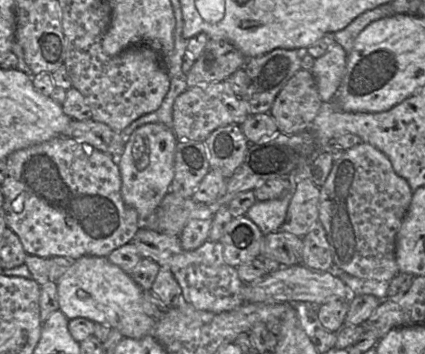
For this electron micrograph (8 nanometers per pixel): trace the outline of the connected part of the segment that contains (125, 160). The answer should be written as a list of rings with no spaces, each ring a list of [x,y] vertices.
[[[148,123],[143,126],[140,126],[129,136],[129,138],[125,143],[123,153],[119,160],[119,170],[120,170],[121,180],[122,180],[121,194],[125,204],[134,208],[137,211],[140,217],[140,228],[141,228],[141,221],[144,221],[145,219],[147,219],[151,214],[153,214],[157,210],[163,198],[170,190],[170,185],[174,178],[174,159],[175,159],[175,151],[176,151],[177,143],[178,143],[178,140],[174,134],[174,131],[163,123]]]

